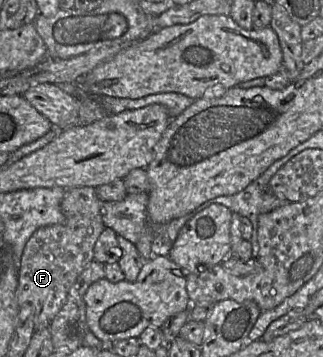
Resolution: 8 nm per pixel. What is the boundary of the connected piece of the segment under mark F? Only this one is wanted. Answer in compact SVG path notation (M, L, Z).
M93 187L67 188L61 202L65 222L37 229L26 243L20 261L16 298L20 307L26 303L34 307L35 331L50 327L66 303L70 288L94 260L95 243L105 229L100 213L102 205L103 201Z

